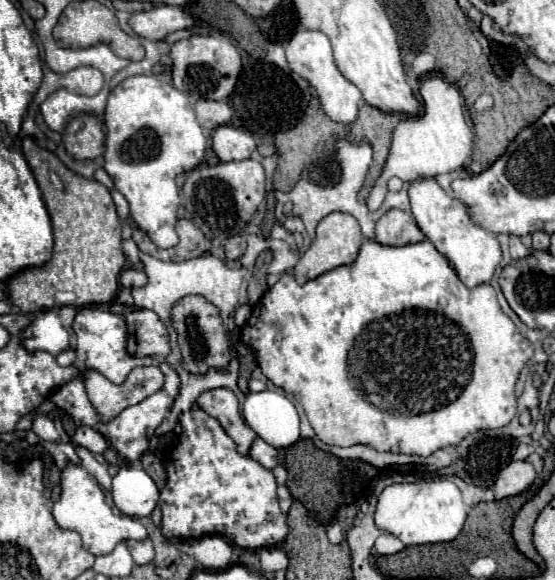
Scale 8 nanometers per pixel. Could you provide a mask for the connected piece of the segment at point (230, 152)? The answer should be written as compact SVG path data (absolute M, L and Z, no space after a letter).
M231 125L217 127L213 131L213 143L211 145L223 163L249 159L257 147L249 133L237 129L237 127L231 127Z

